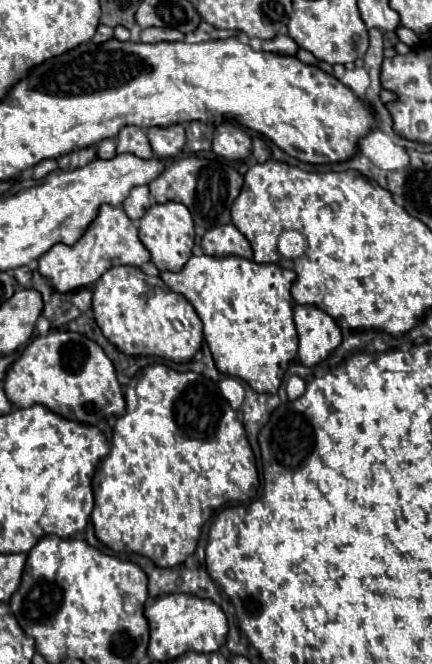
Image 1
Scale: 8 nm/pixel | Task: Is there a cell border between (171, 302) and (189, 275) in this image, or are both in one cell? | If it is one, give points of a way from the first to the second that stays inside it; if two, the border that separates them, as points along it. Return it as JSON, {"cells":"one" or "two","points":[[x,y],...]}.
{"cells":"two","points":[[159,277],[171,291],[181,293],[193,305],[197,315],[199,315],[203,322],[204,340]]}

